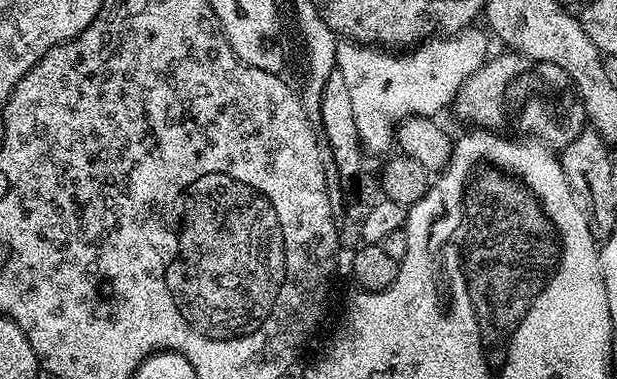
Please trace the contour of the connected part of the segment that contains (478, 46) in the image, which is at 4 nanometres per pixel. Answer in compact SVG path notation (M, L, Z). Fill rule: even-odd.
M470 28L432 37L404 52L339 41L335 65L349 90L353 119L364 153L383 152L392 147L399 121L408 116L438 117L438 112L454 101L464 81L488 59L487 40L488 35L482 29Z

